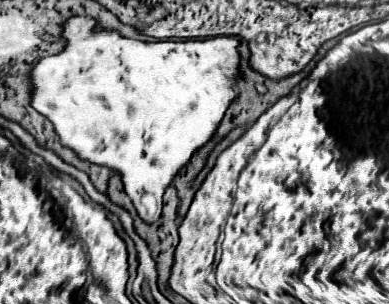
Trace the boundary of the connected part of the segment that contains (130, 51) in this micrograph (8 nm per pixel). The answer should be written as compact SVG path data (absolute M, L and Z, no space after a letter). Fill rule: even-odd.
M73 16L69 18L63 26L61 26L61 38L65 38L65 48L63 52L55 54L55 56L47 56L41 58L39 64L35 64L35 68L31 70L29 78L31 78L31 106L43 114L55 128L55 134L59 136L61 144L69 150L73 150L81 160L91 162L91 164L99 164L99 166L107 166L113 172L117 172L121 176L123 182L123 190L125 194L131 198L137 214L141 220L145 220L147 224L155 222L161 214L161 206L163 206L163 194L165 188L173 182L173 178L177 176L177 172L191 160L191 156L205 146L217 132L219 122L223 120L227 108L231 106L231 100L235 100L235 86L241 80L241 70L239 70L239 42L235 38L229 36L215 36L215 38L207 38L207 40L159 40L159 42L141 42L141 40L131 40L121 36L117 30L97 30L97 20L89 18L89 16ZM119 78L119 86L113 80Z

